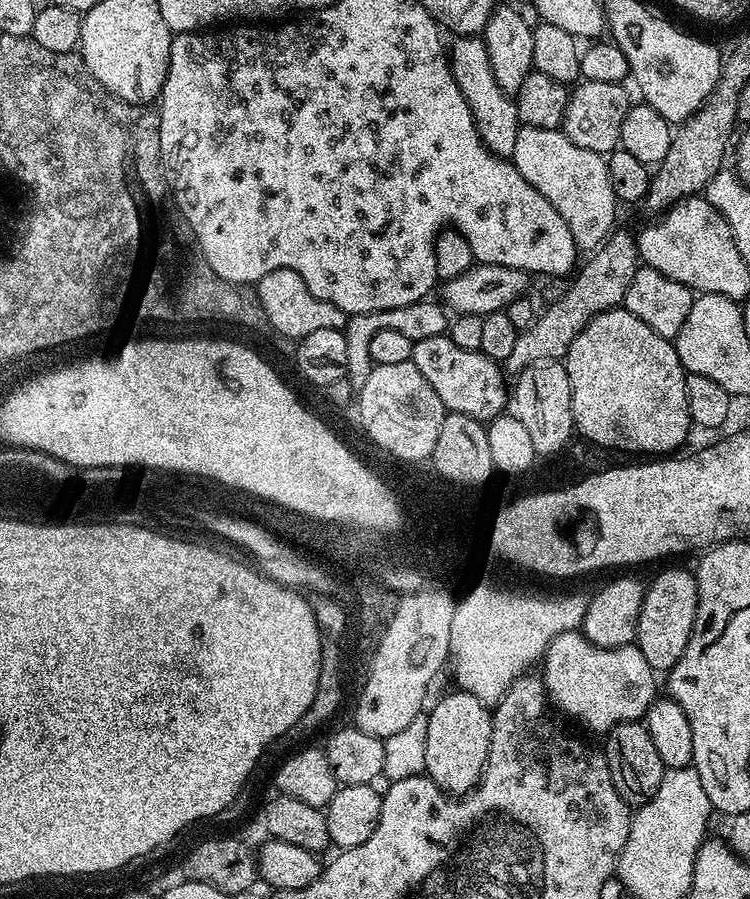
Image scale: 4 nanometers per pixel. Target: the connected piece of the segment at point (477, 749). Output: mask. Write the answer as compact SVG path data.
M452 690L449 696L442 697L433 706L427 717L424 772L443 792L462 796L476 787L488 761L492 745L492 712L489 705L478 702L474 694Z

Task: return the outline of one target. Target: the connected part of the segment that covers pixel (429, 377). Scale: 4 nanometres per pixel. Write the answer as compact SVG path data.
M451 335L419 337L412 345L411 361L418 366L422 378L434 386L434 394L438 394L448 412L491 422L509 407L510 384L504 381L505 369L482 351L462 350L462 346L452 341Z

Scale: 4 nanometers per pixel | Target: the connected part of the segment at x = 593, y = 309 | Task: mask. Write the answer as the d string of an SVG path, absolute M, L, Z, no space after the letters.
M613 231L612 235L589 255L592 257L585 264L583 261L579 265L578 271L571 277L572 285L541 316L539 313L527 328L517 331L514 350L506 361L509 373L519 374L524 368L533 365L563 361L574 338L595 316L623 305L626 290L638 267L638 257L635 235L631 231L620 231Z

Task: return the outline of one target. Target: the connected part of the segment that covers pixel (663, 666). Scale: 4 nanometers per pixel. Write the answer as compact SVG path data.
M668 568L653 578L652 585L645 587L634 643L642 650L642 658L646 658L657 673L667 673L682 658L694 630L699 601L696 577L689 569L687 572L684 568Z

